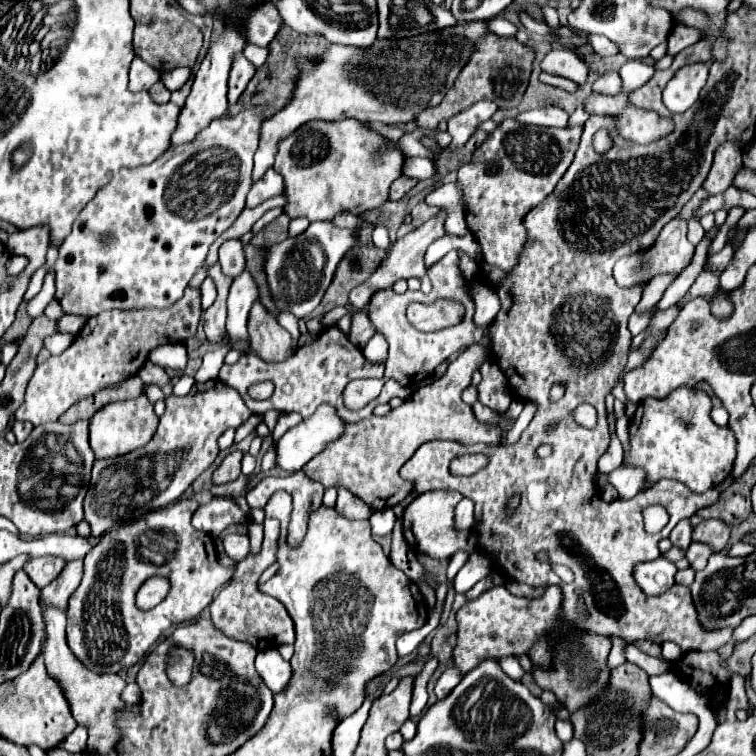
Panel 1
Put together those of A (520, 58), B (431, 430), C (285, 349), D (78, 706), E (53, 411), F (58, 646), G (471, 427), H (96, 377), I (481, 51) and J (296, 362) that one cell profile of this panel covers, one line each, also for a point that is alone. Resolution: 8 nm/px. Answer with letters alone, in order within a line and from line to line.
A I
B G
C
D F
E H
J

